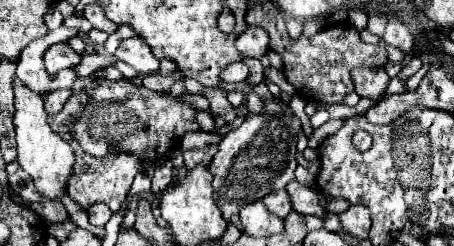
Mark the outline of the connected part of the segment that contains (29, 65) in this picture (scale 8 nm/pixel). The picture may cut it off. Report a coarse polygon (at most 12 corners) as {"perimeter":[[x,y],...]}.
{"perimeter":[[79,28],[49,31],[30,42],[20,58],[16,76],[42,94],[72,88],[76,74],[44,72],[46,48],[80,33]]}

